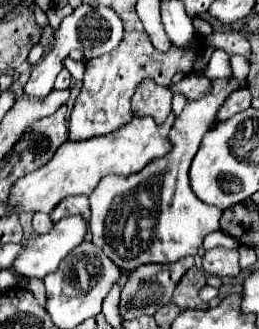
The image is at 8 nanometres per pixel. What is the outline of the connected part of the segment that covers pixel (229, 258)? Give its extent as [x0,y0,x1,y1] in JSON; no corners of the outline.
[202,246,240,278]

